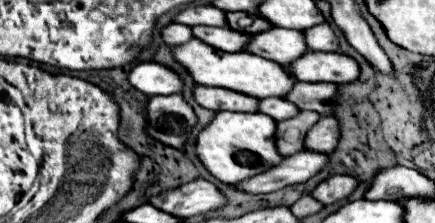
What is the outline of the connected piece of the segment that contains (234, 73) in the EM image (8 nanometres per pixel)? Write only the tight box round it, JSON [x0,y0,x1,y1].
[174,38,298,98]

